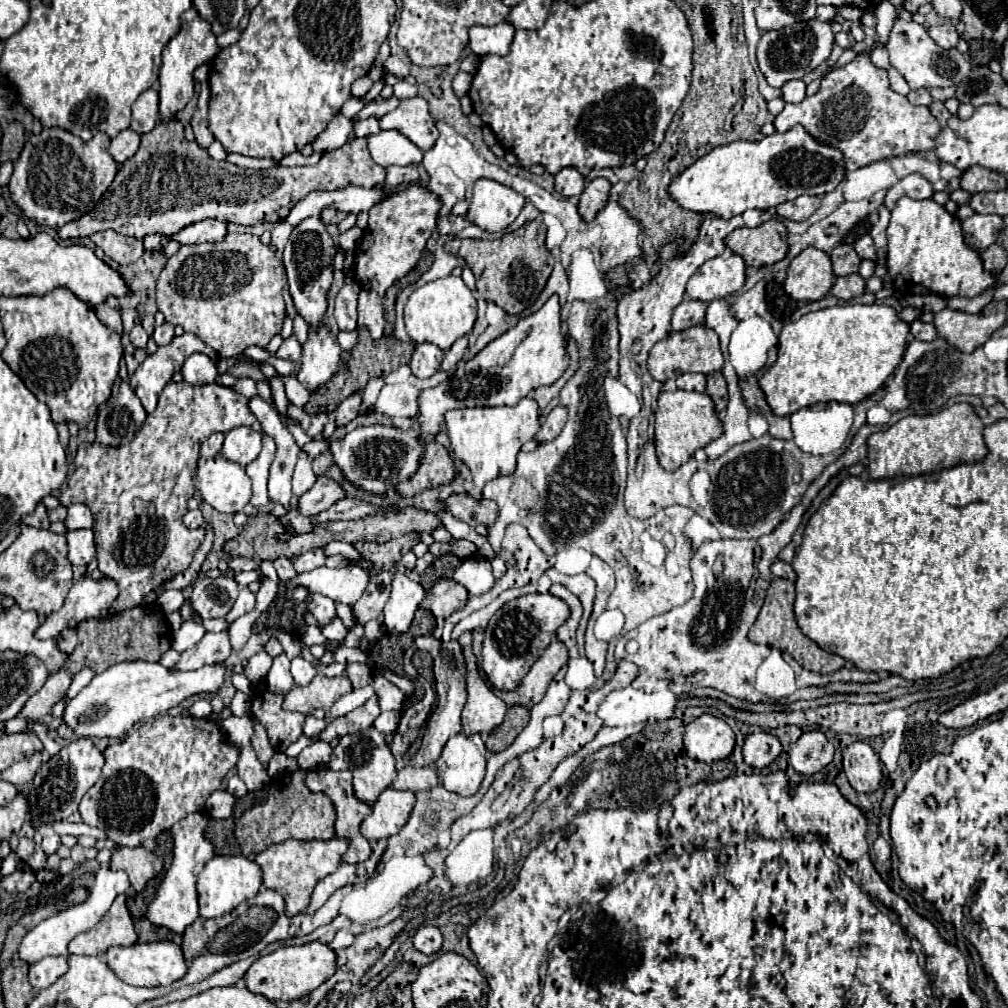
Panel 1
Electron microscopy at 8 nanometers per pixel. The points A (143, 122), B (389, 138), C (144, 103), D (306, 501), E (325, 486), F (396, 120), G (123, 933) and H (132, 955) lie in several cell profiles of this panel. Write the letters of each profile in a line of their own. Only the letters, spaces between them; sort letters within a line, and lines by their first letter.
A C
B
D E
F
G
H

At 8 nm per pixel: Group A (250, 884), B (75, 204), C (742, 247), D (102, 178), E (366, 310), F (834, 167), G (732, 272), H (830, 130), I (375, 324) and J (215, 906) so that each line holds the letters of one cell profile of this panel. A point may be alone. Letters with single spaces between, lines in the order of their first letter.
A J
B D
C
E I
F
G
H

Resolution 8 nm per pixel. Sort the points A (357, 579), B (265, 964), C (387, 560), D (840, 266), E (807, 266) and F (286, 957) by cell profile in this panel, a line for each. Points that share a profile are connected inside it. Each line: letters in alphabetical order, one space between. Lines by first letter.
A
B F
C
D
E

